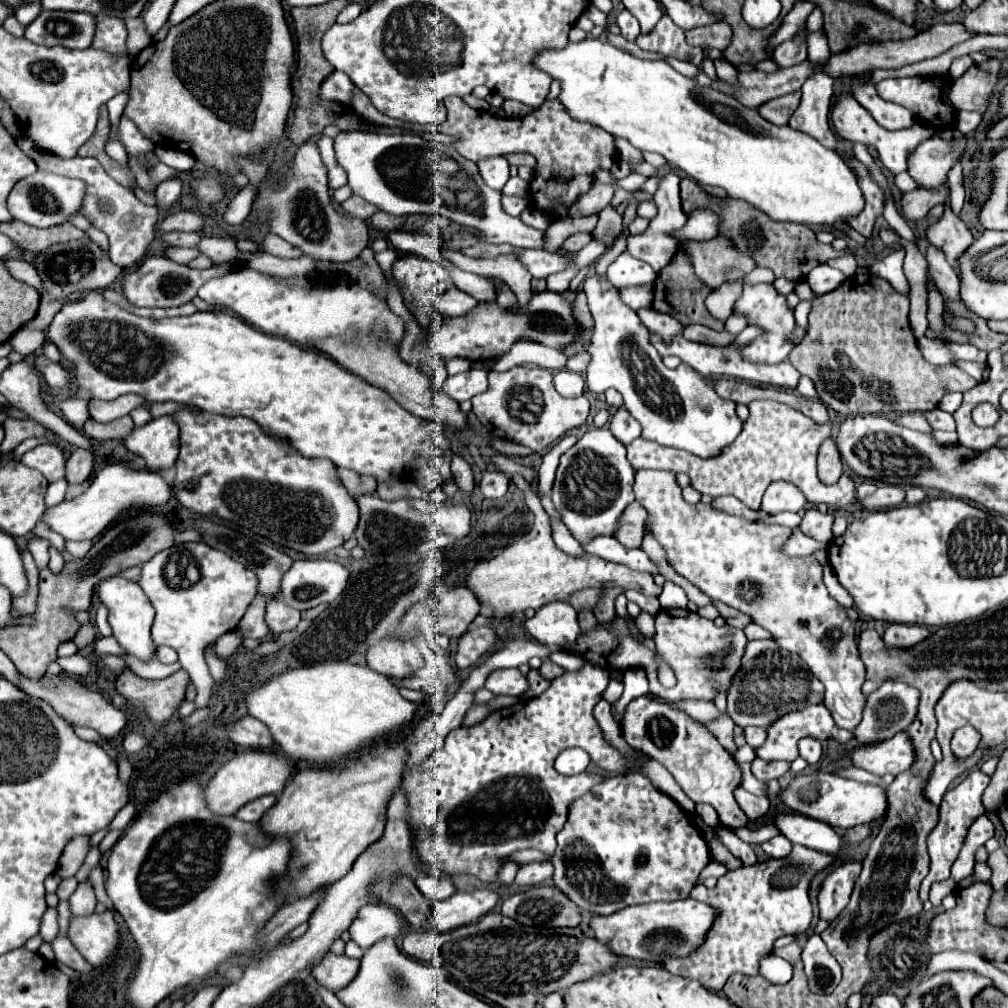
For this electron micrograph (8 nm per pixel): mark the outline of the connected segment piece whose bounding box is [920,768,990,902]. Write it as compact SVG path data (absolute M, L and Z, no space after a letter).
M974 768L964 782L960 782L956 788L948 790L940 802L940 820L936 824L936 828L930 832L928 836L928 850L930 850L930 872L928 876L922 880L922 886L920 886L920 900L928 900L928 892L930 892L930 886L932 882L942 882L942 880L948 880L950 878L950 866L954 864L954 860L958 858L958 852L962 848L962 842L964 842L964 836L966 836L966 830L970 828L972 820L978 818L980 814L986 812L984 804L982 804L982 794L986 790L986 786L990 784L990 776L984 774L980 768Z

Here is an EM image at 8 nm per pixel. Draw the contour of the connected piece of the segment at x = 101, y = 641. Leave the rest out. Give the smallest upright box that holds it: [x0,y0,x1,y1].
[94,636,122,656]

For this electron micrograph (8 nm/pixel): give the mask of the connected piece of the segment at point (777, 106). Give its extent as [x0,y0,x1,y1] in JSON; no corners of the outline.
[758,90,800,124]

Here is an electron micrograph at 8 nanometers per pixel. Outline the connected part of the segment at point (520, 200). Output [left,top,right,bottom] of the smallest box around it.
[502,195,528,217]

